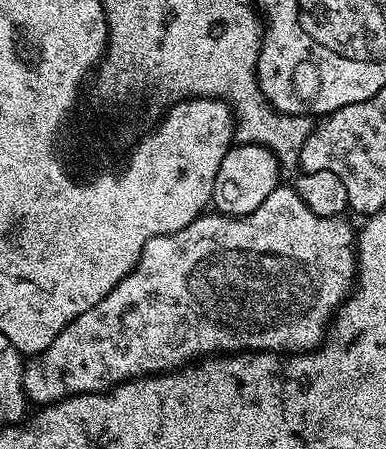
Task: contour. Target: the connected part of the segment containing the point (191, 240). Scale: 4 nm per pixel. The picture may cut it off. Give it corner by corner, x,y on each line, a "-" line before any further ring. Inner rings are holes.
278,186
252,213
244,216
225,216
220,214
204,214
198,216
189,226
177,230
168,236
158,236
145,242
145,250
141,250
141,258
137,266
97,306
85,310
85,314
77,314
53,342
45,350
34,353
23,365
23,389
28,401
35,406
56,404
80,392
105,392
122,384
124,380
134,380
136,376
157,376
161,372
178,370
200,358
212,354
234,354
236,352
277,352
294,354
309,352
323,343
329,332
329,325
339,307
347,299
355,279
355,242
356,233
338,216
322,217
315,214
295,192
294,187

